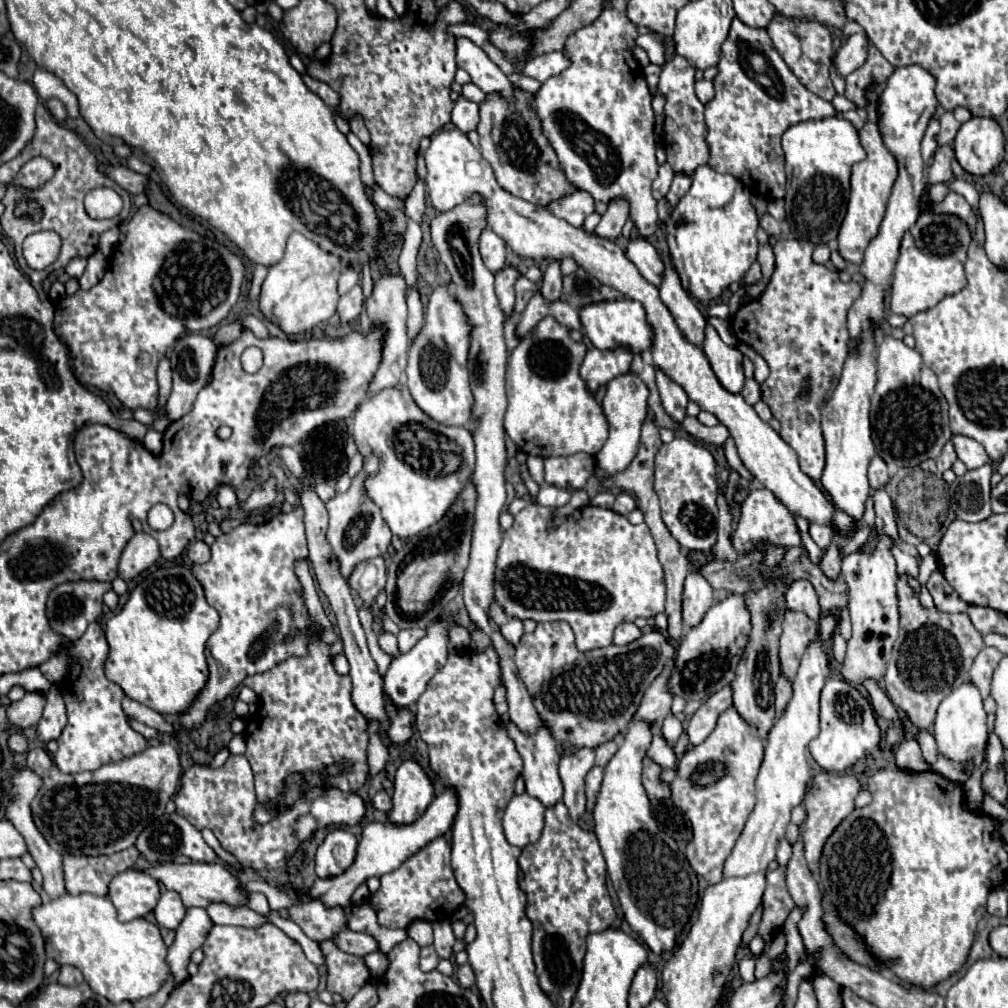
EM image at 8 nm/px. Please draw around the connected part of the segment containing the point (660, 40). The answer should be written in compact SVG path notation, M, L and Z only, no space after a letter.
M648 32L636 38L636 46L644 48L646 54L650 56L652 64L664 64L664 52L666 52L666 40L668 36L658 34L658 32Z

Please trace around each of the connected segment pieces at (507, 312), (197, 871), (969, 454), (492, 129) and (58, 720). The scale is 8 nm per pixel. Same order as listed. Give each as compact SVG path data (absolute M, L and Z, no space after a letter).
M508 266L496 274L496 296L506 318L510 318L514 312L514 282L518 276L520 274L514 266Z
M206 862L160 864L156 868L150 868L148 874L152 874L168 890L176 890L182 896L182 902L186 908L190 908L190 906L206 908L212 902L224 902L228 906L246 906L248 904L250 894L242 888L242 882L232 874L232 870L220 862L212 862L212 864L206 864Z
M954 436L952 442L954 442L954 446L956 446L958 458L966 464L968 470L980 468L980 466L984 466L984 464L990 462L990 456L986 454L984 446L978 444L976 440L972 440L972 438L968 438L968 436Z
M514 86L514 96L504 98L500 94L486 94L480 102L480 152L490 162L498 184L510 194L528 200L538 206L548 206L554 200L574 194L578 188L568 182L564 168L560 166L556 152L542 132L542 124L530 104L534 94Z
M52 686L52 690L46 694L46 706L44 706L42 720L36 726L38 740L44 742L44 744L50 742L50 740L58 740L66 724L67 715L64 700L60 698L58 688Z

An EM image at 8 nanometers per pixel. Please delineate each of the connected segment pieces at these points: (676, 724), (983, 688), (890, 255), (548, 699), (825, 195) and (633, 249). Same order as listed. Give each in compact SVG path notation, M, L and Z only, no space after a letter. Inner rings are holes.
M668 716L662 726L662 738L666 740L666 744L672 748L680 738L680 734L682 734L682 722L676 716Z
M982 648L972 664L970 680L972 680L972 684L978 686L984 700L990 696L992 674L994 674L994 668L998 666L1000 660L1002 660L1002 652L998 652L996 648Z
M904 66L904 68L896 68L892 72L892 76L886 80L886 88L882 90L882 94L878 98L878 128L880 128L886 148L898 162L898 178L894 182L892 196L888 200L888 210L882 220L880 232L870 242L870 246L864 254L862 268L860 268L860 272L866 278L866 284L864 284L862 296L852 304L852 308L848 312L850 346L856 346L856 342L860 338L860 330L868 328L872 322L880 324L884 320L882 300L884 300L884 294L888 288L890 274L894 272L894 266L898 260L900 240L902 240L904 232L908 228L912 228L916 224L916 218L920 216L918 200L924 194L924 188L928 186L926 174L924 174L924 160L920 156L920 142L926 132L928 120L934 116L936 106L938 106L936 96L934 96L934 86L936 86L936 80L922 66Z
M560 620L560 622L540 622L540 624L536 626L536 630L534 630L532 634L524 634L522 640L520 640L520 644L516 646L516 666L518 666L520 678L522 678L522 682L526 684L528 692L532 694L534 706L536 706L536 710L538 710L538 714L540 714L544 726L548 726L548 728L552 730L556 742L560 744L560 750L562 750L564 746L588 746L588 748L596 748L598 744L602 744L602 742L606 742L606 740L614 740L618 734L622 734L622 732L628 728L628 724L632 722L632 718L634 718L634 714L636 714L636 706L640 704L640 698L644 696L646 688L654 682L656 676L660 676L660 672L664 670L668 658L672 658L672 656L674 656L674 646L672 646L672 644L668 642L668 638L666 638L664 634L660 634L658 630L646 632L644 636L640 636L636 642L632 642L632 644L628 644L628 646L610 644L610 646L606 646L606 648L596 648L596 650L590 650L590 652L580 652L580 650L576 648L576 644L574 644L574 632L572 632L570 624L568 624L568 622L562 622L562 620Z
M828 116L790 126L782 136L782 150L792 174L786 186L786 214L796 240L828 244L838 236L850 196L850 168L866 158L858 130L850 120Z
M644 238L630 240L626 254L650 284L654 284L654 286L662 284L664 262L650 240L644 240Z

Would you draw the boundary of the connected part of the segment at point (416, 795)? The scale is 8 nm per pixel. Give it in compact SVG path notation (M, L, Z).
M404 760L394 778L394 808L388 814L390 822L412 824L424 814L434 798L434 784L416 760Z

